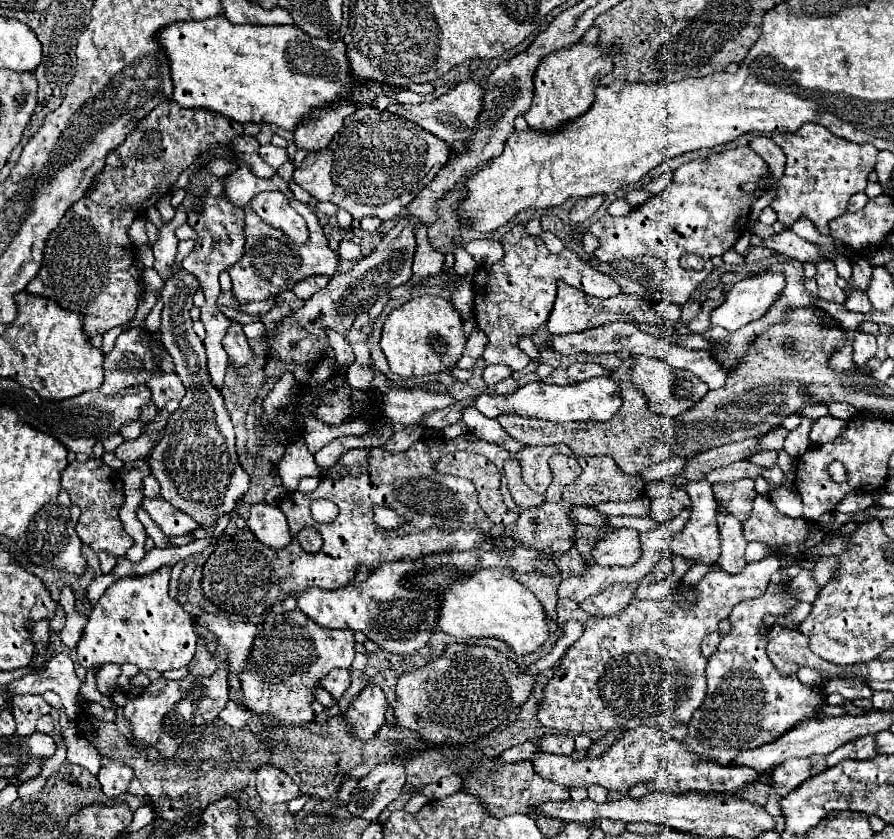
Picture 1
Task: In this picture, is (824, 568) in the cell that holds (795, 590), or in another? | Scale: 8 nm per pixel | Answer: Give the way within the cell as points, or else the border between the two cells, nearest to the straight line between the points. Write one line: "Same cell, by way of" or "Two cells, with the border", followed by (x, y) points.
Two cells, with the border (810, 571), (811, 580), (814, 580), (815, 584), (818, 584), (820, 587)

